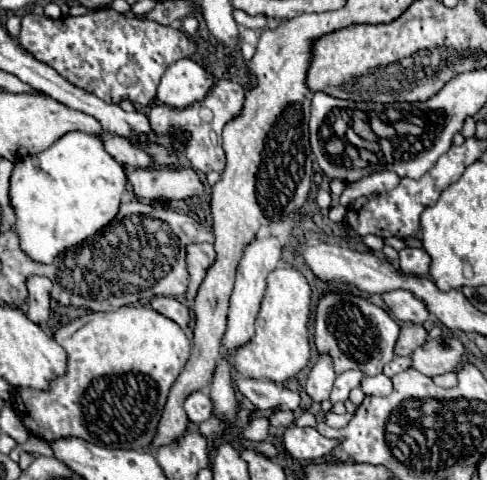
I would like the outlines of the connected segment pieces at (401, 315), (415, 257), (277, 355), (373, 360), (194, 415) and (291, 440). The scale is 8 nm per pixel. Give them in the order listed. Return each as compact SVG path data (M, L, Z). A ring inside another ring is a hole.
M388 291L382 293L384 303L390 307L396 319L406 321L406 323L424 323L428 319L428 309L426 305L416 299L410 291Z
M406 247L400 251L400 269L410 275L428 275L430 255L422 247Z
M278 267L268 275L268 289L256 319L256 337L234 353L234 365L240 375L282 383L308 365L310 297L312 289L300 271L290 267Z
M328 293L318 303L316 313L316 347L320 353L330 353L336 375L348 369L360 369L364 375L378 375L382 367L392 361L394 345L400 327L380 307L352 295Z
M196 391L186 399L184 411L192 423L200 425L202 421L212 417L212 401L204 391Z
M296 425L288 427L280 437L284 453L296 461L312 461L328 457L338 443L340 439L326 439L312 427L296 427Z

